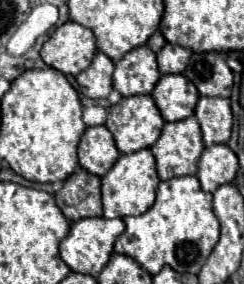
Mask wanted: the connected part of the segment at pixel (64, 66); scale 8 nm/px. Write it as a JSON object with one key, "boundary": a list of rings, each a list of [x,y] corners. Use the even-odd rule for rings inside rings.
{"boundary":[[[66,22],[54,30],[54,34],[44,42],[40,56],[50,66],[62,74],[76,76],[90,66],[96,54],[96,38],[90,28]]]}

